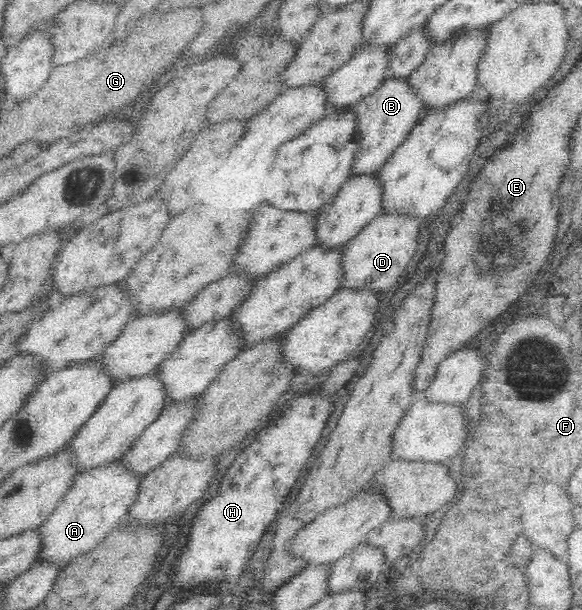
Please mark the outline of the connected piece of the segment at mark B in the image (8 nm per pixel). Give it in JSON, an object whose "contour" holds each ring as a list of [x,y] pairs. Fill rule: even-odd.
{"contour":[[[385,79],[380,87],[364,97],[353,108],[355,122],[355,158],[350,167],[350,177],[373,175],[381,169],[399,145],[407,138],[409,131],[423,116],[423,106],[406,79]]]}

